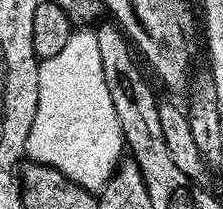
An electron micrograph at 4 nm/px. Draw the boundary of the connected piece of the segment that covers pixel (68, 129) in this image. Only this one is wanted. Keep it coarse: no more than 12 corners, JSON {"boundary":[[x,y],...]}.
{"boundary":[[96,31],[40,61],[25,156],[100,193],[127,145]]}

